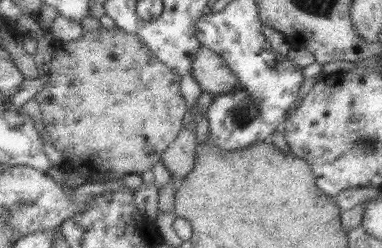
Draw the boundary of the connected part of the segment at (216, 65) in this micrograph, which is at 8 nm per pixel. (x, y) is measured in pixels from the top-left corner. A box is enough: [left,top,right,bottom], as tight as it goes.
[189,45,238,95]

